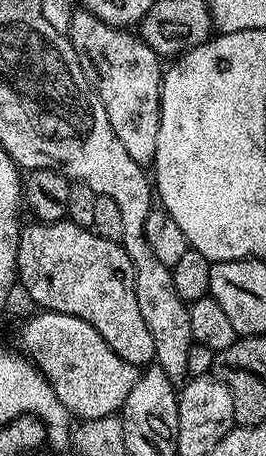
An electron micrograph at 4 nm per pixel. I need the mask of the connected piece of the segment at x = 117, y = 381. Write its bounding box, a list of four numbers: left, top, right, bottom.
[19,310,141,421]

